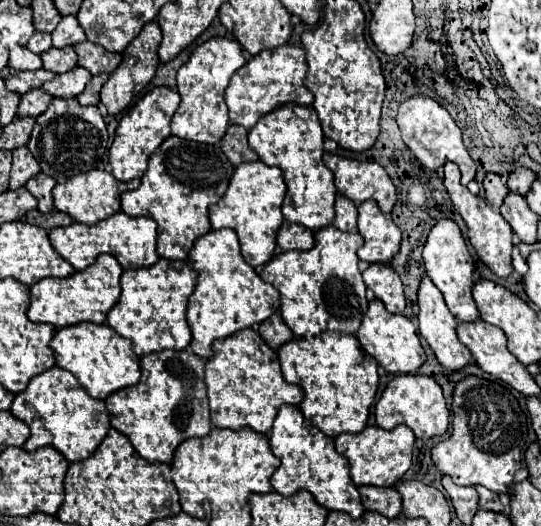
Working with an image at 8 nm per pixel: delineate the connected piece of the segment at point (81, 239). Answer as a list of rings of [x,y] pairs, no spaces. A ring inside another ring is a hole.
[[[114,213],[112,217],[98,221],[96,225],[82,225],[72,223],[68,227],[56,227],[50,233],[52,247],[74,267],[74,269],[86,269],[92,265],[98,255],[110,253],[114,255],[124,269],[136,269],[136,267],[150,267],[160,257],[156,253],[156,223],[150,217],[130,217],[126,213]]]

